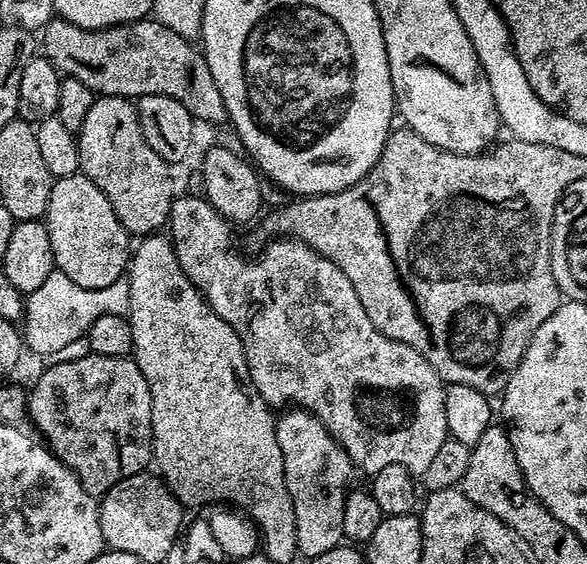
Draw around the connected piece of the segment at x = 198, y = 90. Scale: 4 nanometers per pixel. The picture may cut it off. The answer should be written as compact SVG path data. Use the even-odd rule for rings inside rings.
M53 18L49 24L44 25L42 35L43 55L55 66L57 72L78 78L78 82L90 86L90 90L100 96L139 98L146 94L166 94L182 102L193 121L205 120L208 124L220 124L228 120L226 102L222 102L222 90L218 90L214 74L210 74L210 66L203 51L182 34L174 34L174 30L167 28L160 20L145 18L131 20L129 24L115 24L109 28L83 28L74 26L74 22L69 20Z

